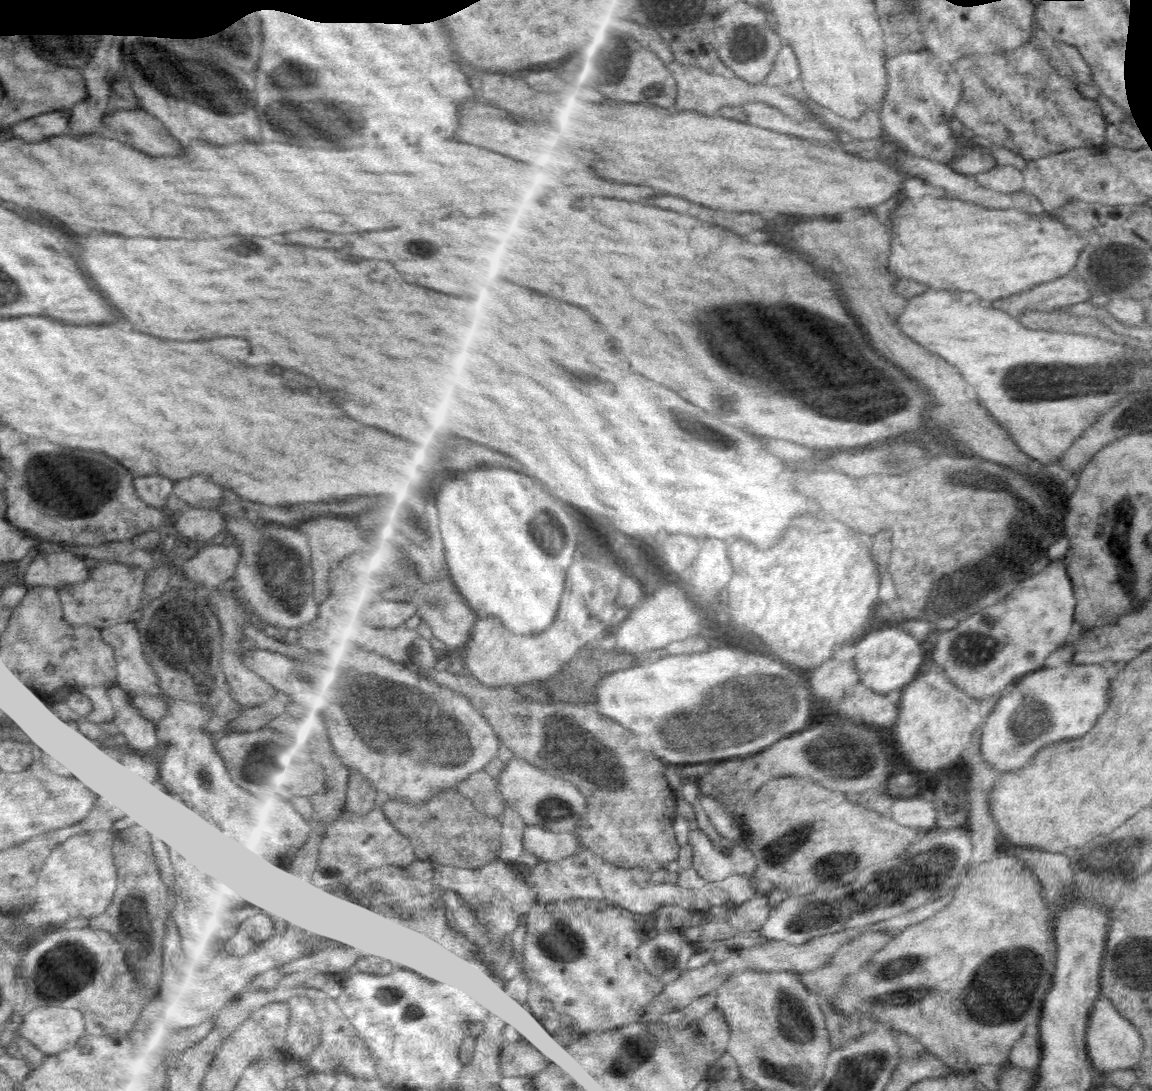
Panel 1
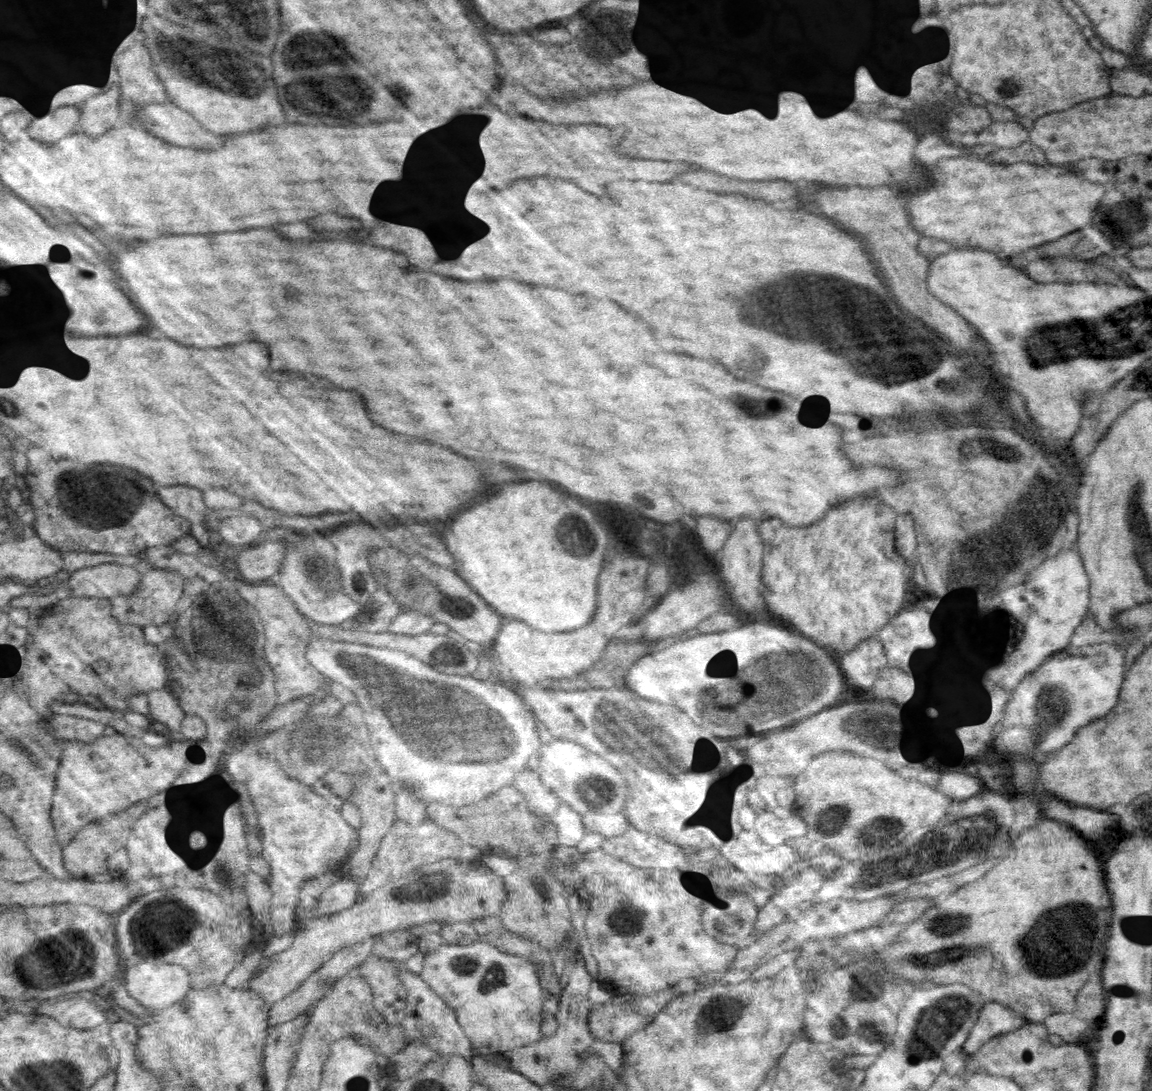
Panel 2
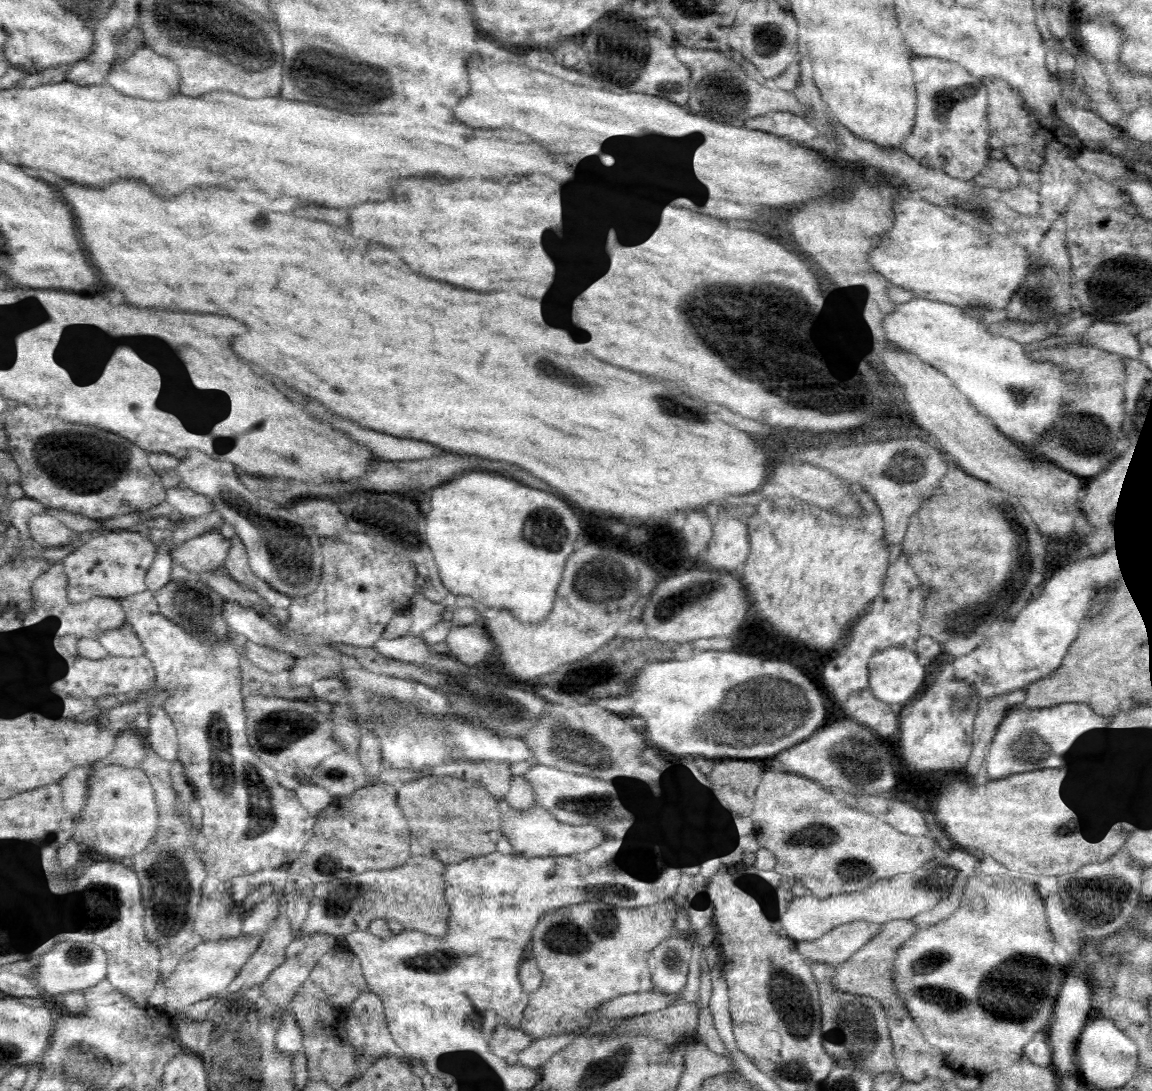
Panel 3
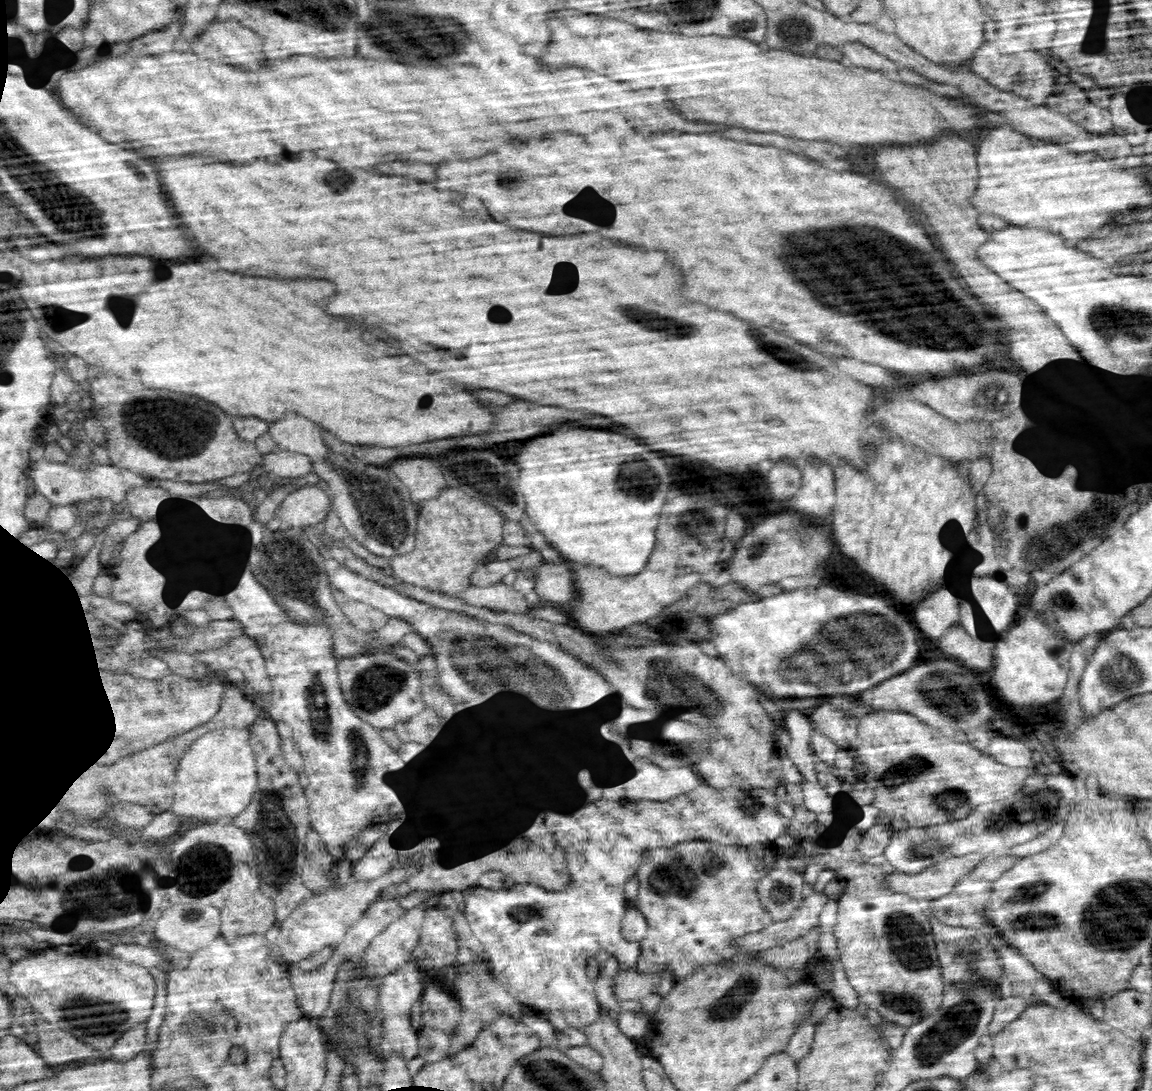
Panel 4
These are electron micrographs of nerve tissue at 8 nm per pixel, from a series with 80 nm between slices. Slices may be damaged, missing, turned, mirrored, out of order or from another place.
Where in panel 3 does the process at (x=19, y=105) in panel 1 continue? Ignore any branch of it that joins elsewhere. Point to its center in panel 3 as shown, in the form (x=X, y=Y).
(x=41, y=34)

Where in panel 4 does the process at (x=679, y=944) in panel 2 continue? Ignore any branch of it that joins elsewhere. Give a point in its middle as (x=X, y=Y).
(x=698, y=897)

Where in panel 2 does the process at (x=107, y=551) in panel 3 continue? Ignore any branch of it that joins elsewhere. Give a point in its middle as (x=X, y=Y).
(x=153, y=603)

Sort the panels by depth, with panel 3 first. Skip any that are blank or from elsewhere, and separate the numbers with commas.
3, 4, 1, 2

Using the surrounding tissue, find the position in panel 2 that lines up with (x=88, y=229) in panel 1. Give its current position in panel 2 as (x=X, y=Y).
(x=106, y=226)

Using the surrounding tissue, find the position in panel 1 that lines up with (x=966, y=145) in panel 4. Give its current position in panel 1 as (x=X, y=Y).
(x=874, y=209)

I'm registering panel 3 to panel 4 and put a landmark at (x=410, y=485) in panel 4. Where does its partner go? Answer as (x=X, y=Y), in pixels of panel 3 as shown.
(x=319, y=533)

